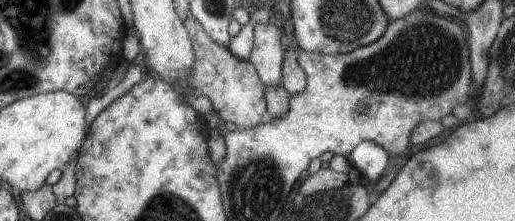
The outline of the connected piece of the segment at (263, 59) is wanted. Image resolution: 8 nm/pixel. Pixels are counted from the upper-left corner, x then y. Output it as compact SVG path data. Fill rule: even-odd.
M257 23L249 61L255 66L265 85L281 85L284 64L285 35L277 26Z

